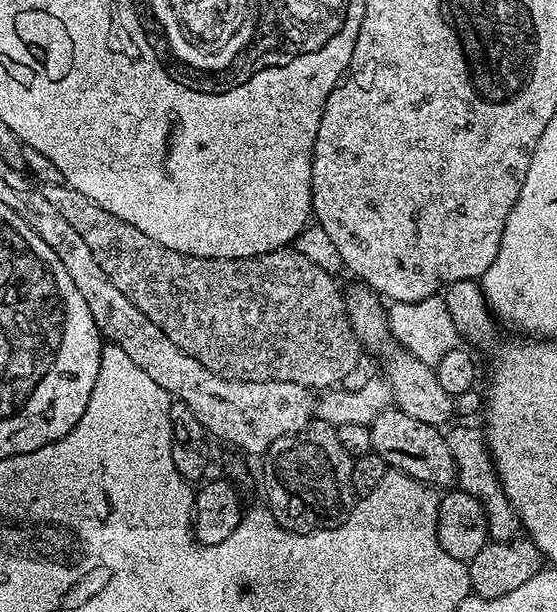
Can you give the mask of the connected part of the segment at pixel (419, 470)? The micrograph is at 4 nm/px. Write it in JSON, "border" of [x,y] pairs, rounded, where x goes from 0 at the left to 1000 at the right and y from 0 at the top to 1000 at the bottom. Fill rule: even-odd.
{"border":[[[702,665],[688,675],[677,675],[662,698],[670,739],[680,740],[702,768],[729,773],[774,796],[808,796],[817,791],[819,740],[815,747],[806,724],[794,716],[795,703],[788,696],[754,691],[754,685],[725,678],[722,668]]]}

